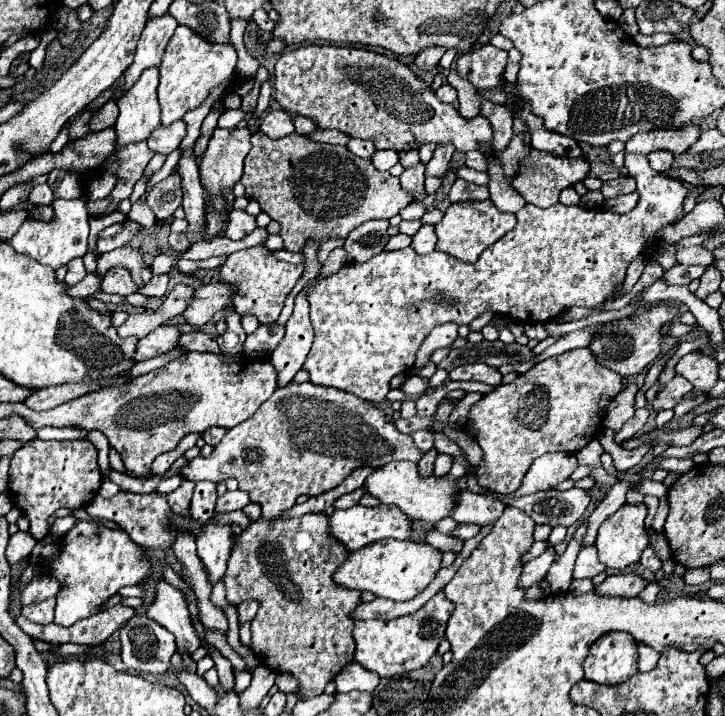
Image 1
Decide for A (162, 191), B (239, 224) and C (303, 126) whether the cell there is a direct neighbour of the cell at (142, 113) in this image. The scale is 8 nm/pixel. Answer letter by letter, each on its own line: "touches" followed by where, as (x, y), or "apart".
A: apart
B: apart
C: apart

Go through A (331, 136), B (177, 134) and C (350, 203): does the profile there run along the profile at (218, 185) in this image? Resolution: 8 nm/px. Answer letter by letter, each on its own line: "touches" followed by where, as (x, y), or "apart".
A: apart
B: apart
C: touches (245, 157)

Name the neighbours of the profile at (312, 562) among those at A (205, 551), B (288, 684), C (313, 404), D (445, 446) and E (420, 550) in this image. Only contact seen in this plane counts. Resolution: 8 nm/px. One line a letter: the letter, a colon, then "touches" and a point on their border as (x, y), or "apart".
A: touches (228, 557)
B: touches (291, 675)
C: touches (268, 519)
D: apart
E: touches (339, 583)

